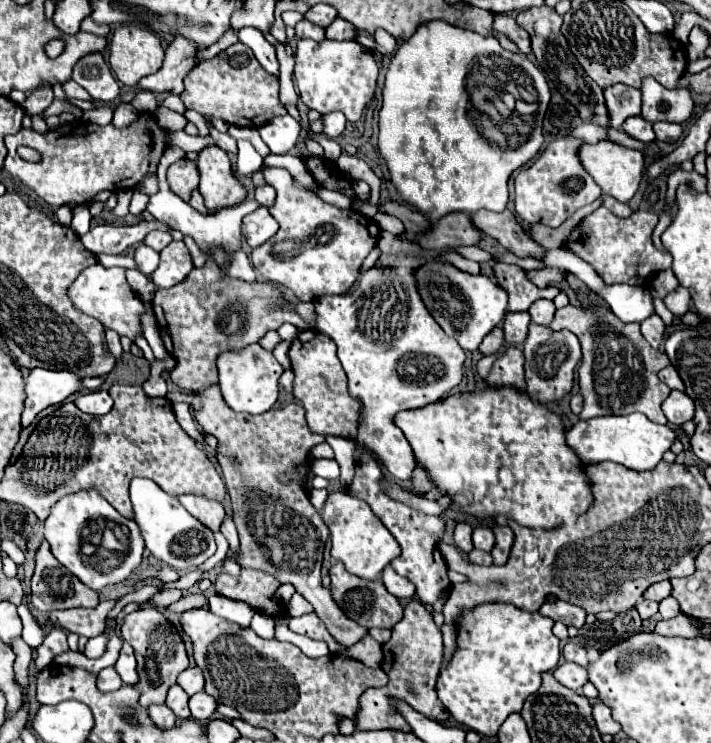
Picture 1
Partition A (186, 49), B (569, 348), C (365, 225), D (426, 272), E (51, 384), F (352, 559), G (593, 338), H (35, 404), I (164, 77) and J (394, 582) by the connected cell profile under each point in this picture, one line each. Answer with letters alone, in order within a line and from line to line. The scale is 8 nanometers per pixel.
A I
B
C
D
E H
F
G
J

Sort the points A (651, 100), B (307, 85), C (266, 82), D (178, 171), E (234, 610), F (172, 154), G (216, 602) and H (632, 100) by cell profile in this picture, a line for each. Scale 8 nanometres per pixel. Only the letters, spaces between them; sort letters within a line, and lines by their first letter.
A
B
C
D
E G
F
H

